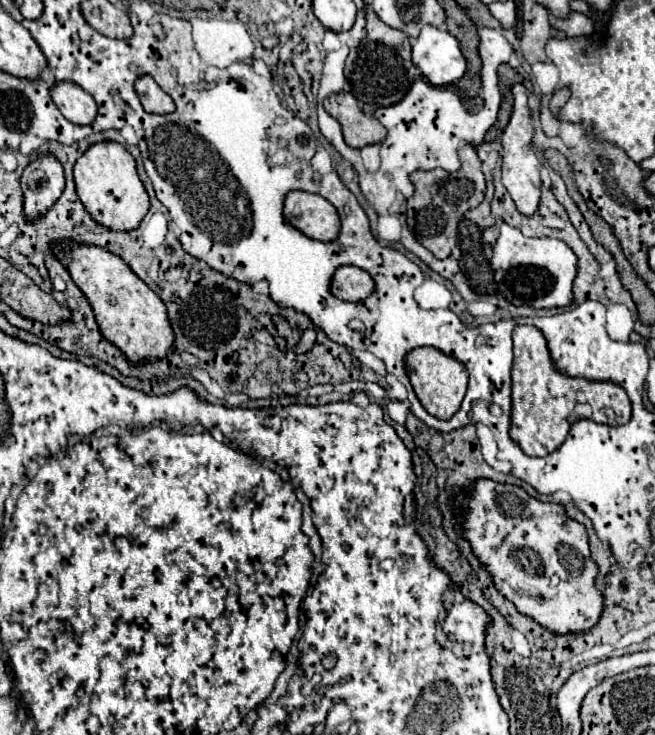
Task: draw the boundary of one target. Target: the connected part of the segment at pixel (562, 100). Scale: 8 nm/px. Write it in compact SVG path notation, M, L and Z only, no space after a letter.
M568 87L558 89L558 91L552 95L552 99L550 99L550 111L552 111L552 115L558 115L558 111L566 105L568 99L570 99L570 89L568 89Z

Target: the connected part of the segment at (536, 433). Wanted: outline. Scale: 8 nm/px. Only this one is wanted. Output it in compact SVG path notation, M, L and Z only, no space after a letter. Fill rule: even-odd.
M516 325L512 331L514 337L514 365L512 365L512 427L510 437L522 447L530 457L544 457L550 453L552 445L558 449L568 437L570 423L568 417L576 403L588 403L594 411L592 421L606 425L624 425L630 421L632 405L626 391L616 383L598 383L586 379L572 379L554 369L554 363L548 355L544 335L536 327ZM604 409L612 409L614 417L608 417Z

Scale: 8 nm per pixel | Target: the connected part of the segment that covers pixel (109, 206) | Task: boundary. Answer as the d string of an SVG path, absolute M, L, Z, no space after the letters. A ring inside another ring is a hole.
M100 141L90 145L74 165L74 181L80 201L84 207L88 207L92 219L104 227L112 227L114 231L130 231L136 229L148 213L150 201L144 183L138 177L136 161L126 147L116 141Z

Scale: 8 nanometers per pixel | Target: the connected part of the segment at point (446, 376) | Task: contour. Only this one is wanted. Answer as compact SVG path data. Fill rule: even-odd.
M418 347L408 353L406 371L408 371L410 383L420 399L420 403L424 405L424 409L430 415L446 421L460 409L460 403L462 403L462 399L466 395L466 387L468 387L468 371L464 367L464 363L460 363L452 355L442 353L436 347Z

